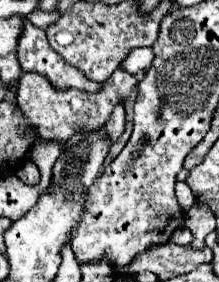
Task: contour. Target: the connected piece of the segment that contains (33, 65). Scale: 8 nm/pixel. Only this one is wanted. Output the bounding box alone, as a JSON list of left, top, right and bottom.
[17,18,101,94]

